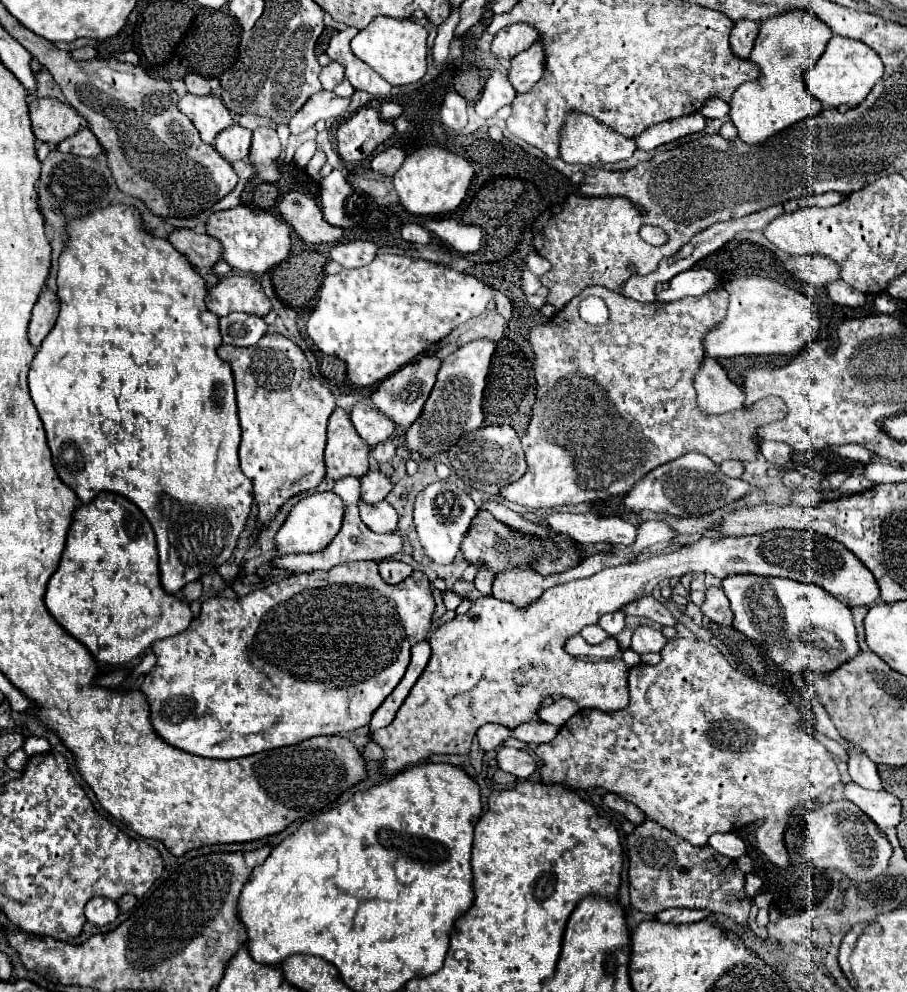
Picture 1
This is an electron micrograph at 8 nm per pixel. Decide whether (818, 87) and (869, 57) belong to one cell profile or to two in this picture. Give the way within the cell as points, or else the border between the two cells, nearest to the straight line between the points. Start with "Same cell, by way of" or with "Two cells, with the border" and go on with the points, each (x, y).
Same cell, by way of (865, 69)

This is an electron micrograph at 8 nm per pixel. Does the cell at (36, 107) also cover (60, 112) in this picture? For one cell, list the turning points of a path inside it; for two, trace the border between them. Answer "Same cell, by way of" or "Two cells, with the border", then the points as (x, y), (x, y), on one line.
Same cell, by way of (47, 119)

